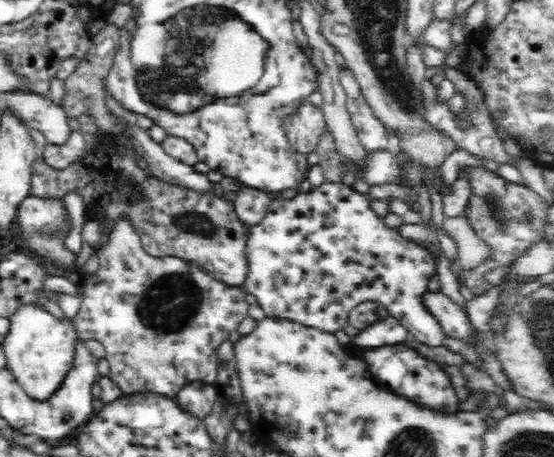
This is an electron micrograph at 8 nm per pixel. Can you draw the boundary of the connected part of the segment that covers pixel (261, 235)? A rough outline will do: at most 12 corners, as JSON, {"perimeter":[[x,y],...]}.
{"perimeter":[[326,183],[248,226],[245,290],[332,333],[380,301],[413,338],[435,268]]}

